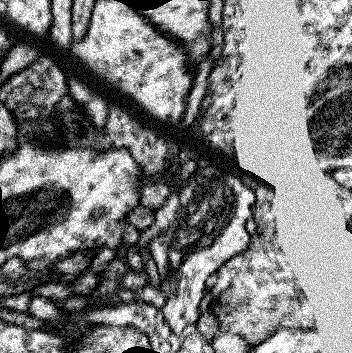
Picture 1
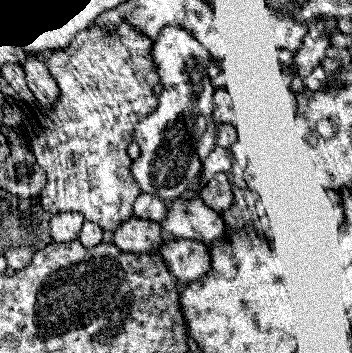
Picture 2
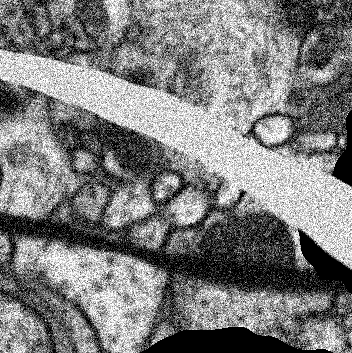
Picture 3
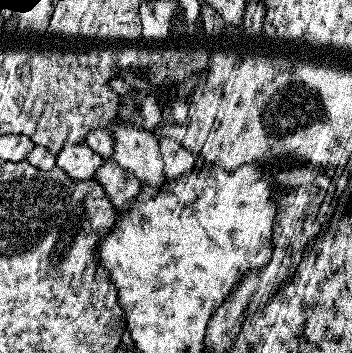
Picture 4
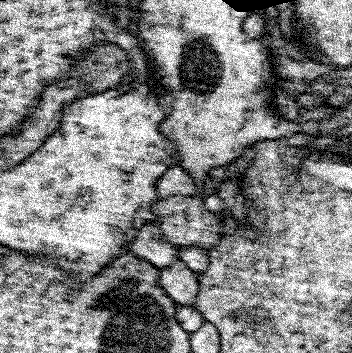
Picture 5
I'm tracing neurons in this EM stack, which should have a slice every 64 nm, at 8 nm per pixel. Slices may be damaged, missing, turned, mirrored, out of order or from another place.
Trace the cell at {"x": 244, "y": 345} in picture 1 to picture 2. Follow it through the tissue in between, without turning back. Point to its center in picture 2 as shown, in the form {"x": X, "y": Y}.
{"x": 109, "y": 21}

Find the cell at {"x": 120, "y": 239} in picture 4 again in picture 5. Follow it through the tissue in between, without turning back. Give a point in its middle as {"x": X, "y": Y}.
{"x": 81, "y": 199}

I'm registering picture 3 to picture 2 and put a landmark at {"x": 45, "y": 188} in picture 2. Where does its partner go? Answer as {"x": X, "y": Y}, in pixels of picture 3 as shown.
{"x": 292, "y": 84}

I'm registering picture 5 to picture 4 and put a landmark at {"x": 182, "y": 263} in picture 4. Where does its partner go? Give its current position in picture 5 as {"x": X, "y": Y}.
{"x": 73, "y": 189}

